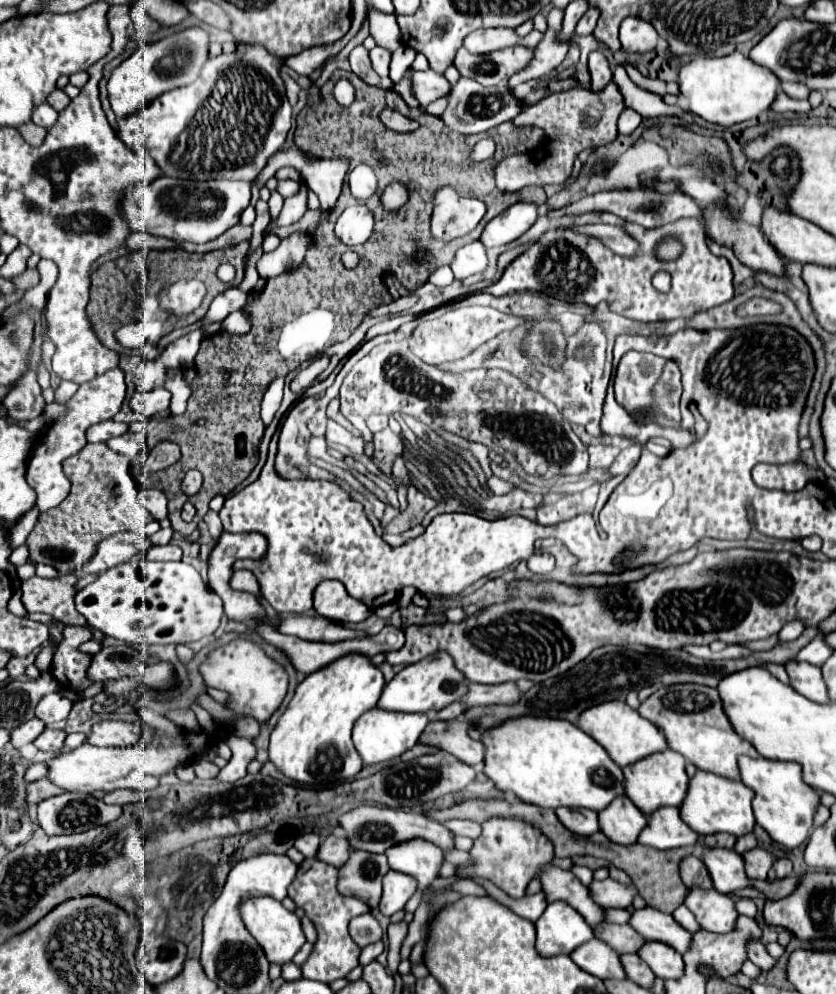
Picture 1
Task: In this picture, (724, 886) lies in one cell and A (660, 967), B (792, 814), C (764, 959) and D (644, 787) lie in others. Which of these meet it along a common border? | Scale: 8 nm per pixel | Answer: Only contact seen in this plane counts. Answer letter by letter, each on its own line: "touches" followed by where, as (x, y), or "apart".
A: apart
B: apart
C: apart
D: apart

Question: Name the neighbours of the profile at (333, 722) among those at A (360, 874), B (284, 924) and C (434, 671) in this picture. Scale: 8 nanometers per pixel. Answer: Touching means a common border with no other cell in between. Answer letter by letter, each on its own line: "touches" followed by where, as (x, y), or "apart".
A: apart
B: apart
C: touches (380, 693)

